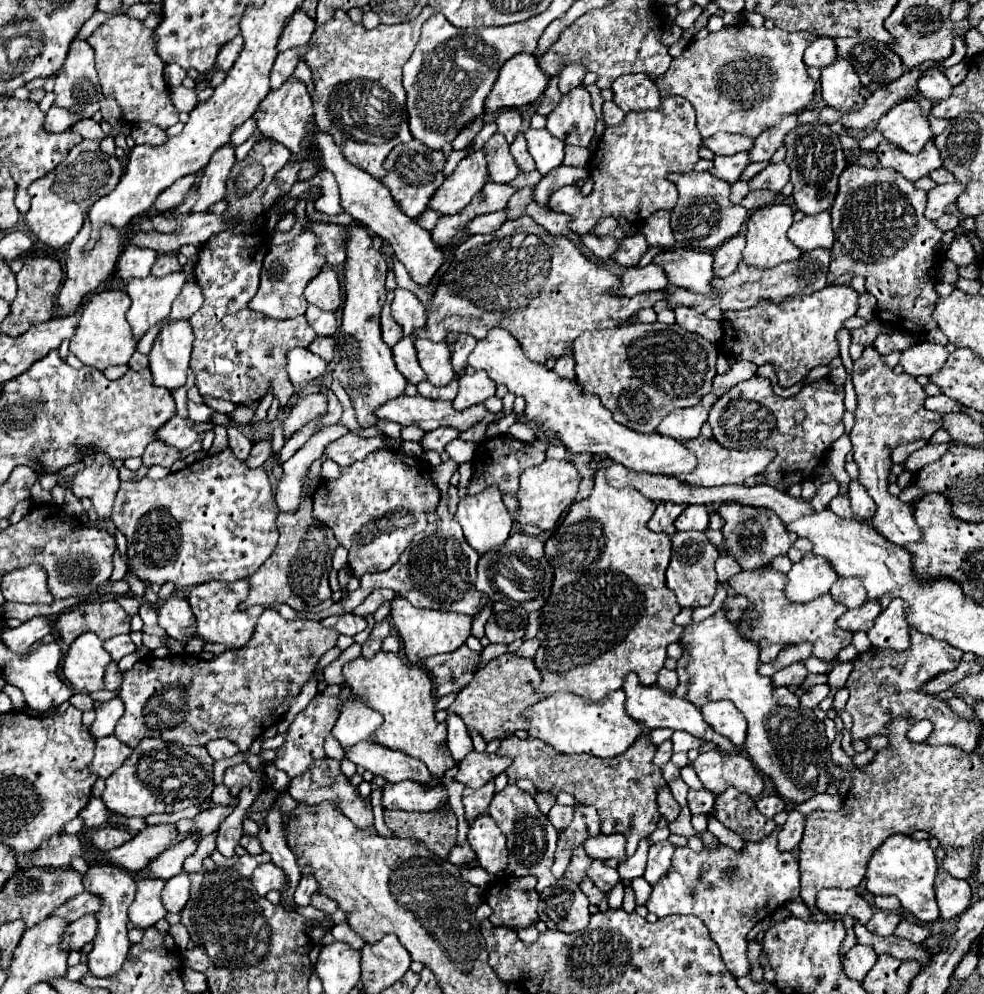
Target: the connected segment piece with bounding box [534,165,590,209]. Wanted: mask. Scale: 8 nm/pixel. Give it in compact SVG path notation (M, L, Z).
M560 165L558 169L552 169L552 173L544 175L542 181L534 187L534 201L542 207L542 209L548 209L548 199L550 195L564 187L564 185L574 185L578 179L588 179L590 173L586 169L578 169L578 167L566 167L566 165Z

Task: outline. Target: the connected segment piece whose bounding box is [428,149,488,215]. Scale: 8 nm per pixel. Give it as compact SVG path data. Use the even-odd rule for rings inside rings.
M482 149L458 163L456 171L444 179L428 207L440 211L442 215L458 213L484 187L486 177L488 177L488 159L486 151Z

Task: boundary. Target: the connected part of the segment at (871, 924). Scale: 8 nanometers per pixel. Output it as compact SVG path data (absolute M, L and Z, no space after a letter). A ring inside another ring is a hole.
M874 909L872 919L868 921L866 929L878 935L892 935L896 925L900 923L900 915L894 911L882 911L882 909Z

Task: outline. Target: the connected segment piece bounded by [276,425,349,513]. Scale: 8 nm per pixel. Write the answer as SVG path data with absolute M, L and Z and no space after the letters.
M332 425L324 427L318 433L314 433L302 449L298 449L288 461L282 463L282 477L276 483L276 503L280 511L294 513L300 505L300 493L302 493L302 477L306 475L308 467L322 457L324 447L328 441L334 441L336 437L342 437L348 433L346 427Z

